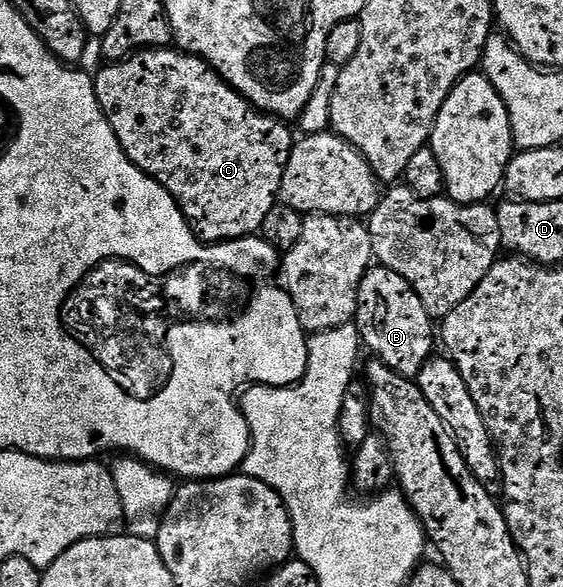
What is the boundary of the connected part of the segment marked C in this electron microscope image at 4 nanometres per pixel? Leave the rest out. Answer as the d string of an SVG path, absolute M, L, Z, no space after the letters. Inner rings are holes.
M176 48L139 50L123 62L110 62L102 67L102 70L93 78L93 87L97 93L101 110L105 114L105 119L111 124L123 152L147 177L155 179L177 201L181 215L189 223L194 234L206 244L233 242L237 238L256 235L260 231L267 212L271 212L271 208L278 205L279 202L283 172L287 168L287 160L291 156L295 141L295 134L285 127L288 125L282 119L274 118L273 115L266 114L265 111L252 106L238 90L224 82L207 62L202 58L196 58L194 54L186 54L183 50Z

